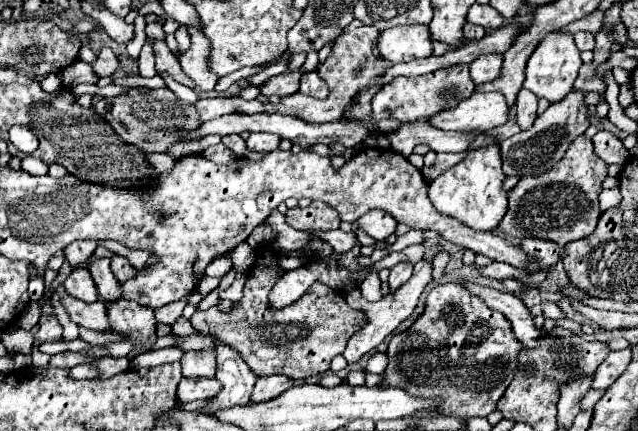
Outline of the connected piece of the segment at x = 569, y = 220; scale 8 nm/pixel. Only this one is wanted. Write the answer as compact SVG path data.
M579 135L569 145L565 157L557 167L549 169L539 177L521 177L519 183L509 191L509 209L499 223L499 229L517 239L549 239L559 247L569 241L583 239L593 233L601 217L599 193L603 189L603 179L607 177L607 163L601 161L589 137Z

